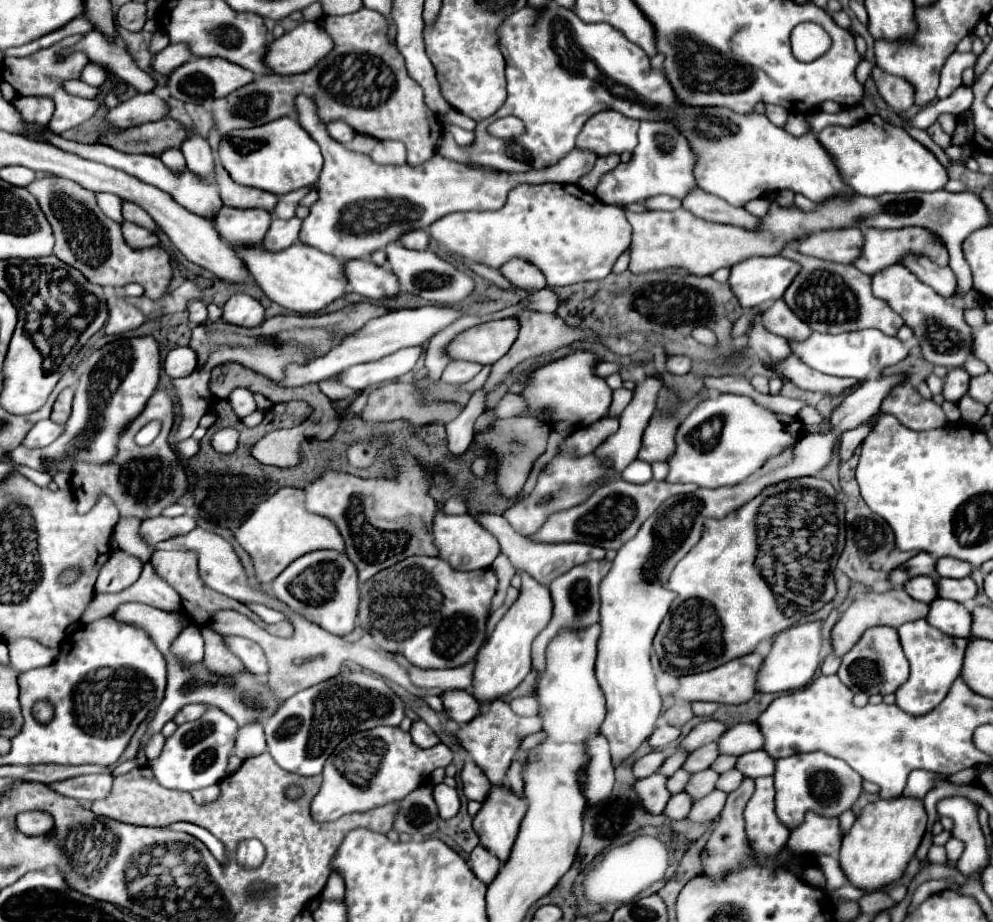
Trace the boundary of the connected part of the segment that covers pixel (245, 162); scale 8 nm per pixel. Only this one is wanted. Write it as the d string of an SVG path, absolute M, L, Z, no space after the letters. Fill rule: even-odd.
M280 117L260 127L236 129L222 135L218 145L218 159L228 175L248 187L260 187L274 195L286 195L306 185L314 185L322 171L320 145L300 127L294 117Z

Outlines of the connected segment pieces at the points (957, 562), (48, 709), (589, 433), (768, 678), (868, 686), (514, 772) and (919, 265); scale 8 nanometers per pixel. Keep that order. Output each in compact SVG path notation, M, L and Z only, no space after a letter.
M940 557L936 563L936 571L940 577L968 577L972 571L972 565L962 559L952 559L952 557Z
M36 703L34 707L34 717L40 721L40 723L46 723L52 719L52 705L50 703Z
M600 419L584 429L576 429L576 433L568 437L566 447L568 451L574 451L576 457L590 455L608 435L618 431L619 425L618 419Z
M806 623L784 629L772 641L770 653L764 657L764 663L758 671L758 691L760 693L780 693L780 691L794 691L806 687L806 683L814 677L814 671L820 663L820 623Z
M870 627L870 631L866 631L858 639L858 643L842 657L842 665L836 675L854 693L862 691L868 695L872 693L888 695L894 693L908 679L908 671L910 663L902 651L898 631L892 627Z
M514 759L506 774L508 783L511 784L509 787L512 789L512 791L518 794L522 792L524 787L524 782L521 774L522 770L523 766L521 763L518 761L518 759Z
M910 255L904 259L904 267L914 271L916 277L920 277L926 285L930 285L938 295L942 297L956 297L958 291L958 279L950 267L938 267L930 259Z

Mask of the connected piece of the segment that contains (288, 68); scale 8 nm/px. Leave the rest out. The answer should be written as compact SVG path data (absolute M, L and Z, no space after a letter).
M300 23L290 33L268 43L264 65L276 75L294 75L312 69L332 49L332 39L316 23Z

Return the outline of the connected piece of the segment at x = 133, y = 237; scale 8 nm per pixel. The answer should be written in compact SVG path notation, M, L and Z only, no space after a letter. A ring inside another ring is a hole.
M124 221L122 223L122 233L124 233L126 243L132 245L134 249L136 247L140 249L140 247L154 247L154 245L158 245L158 237L152 231L148 231L148 229L144 229L144 227L136 225L136 223Z

